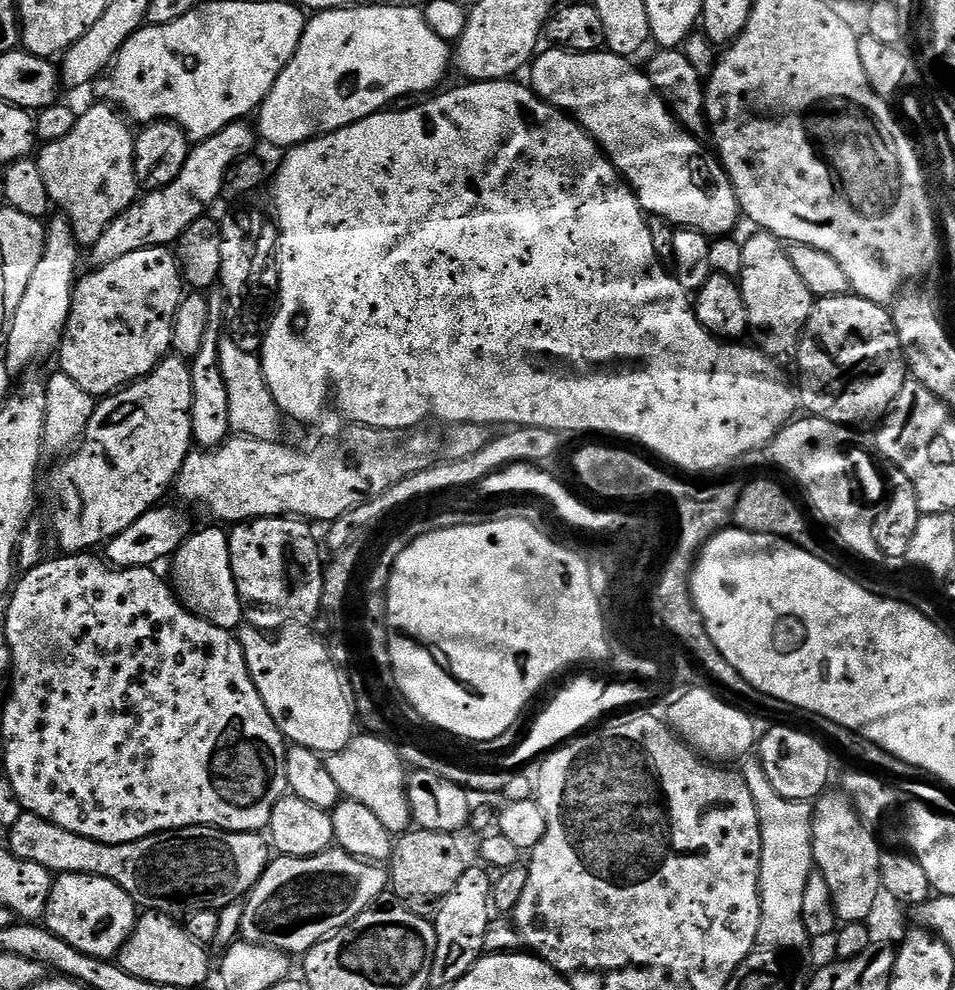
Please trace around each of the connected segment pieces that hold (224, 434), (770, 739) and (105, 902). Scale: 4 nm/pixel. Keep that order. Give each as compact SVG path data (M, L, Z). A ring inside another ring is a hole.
M209 299L210 320L206 326L206 338L198 354L191 357L192 365L192 439L201 449L214 448L223 444L230 435L230 394L226 378L222 378L220 365L220 324L222 325L222 304L219 299Z
M772 726L769 732L759 737L758 759L760 765L766 770L766 778L770 778L770 786L782 794L787 800L798 800L801 802L812 802L825 795L828 784L828 775L832 772L832 760L829 749L821 740L815 740L809 732L801 732L795 726Z
M65 872L52 881L43 919L48 931L70 942L74 950L82 950L82 954L90 954L94 958L112 960L119 957L122 946L134 930L138 905L126 890L122 890L122 886L106 878Z

